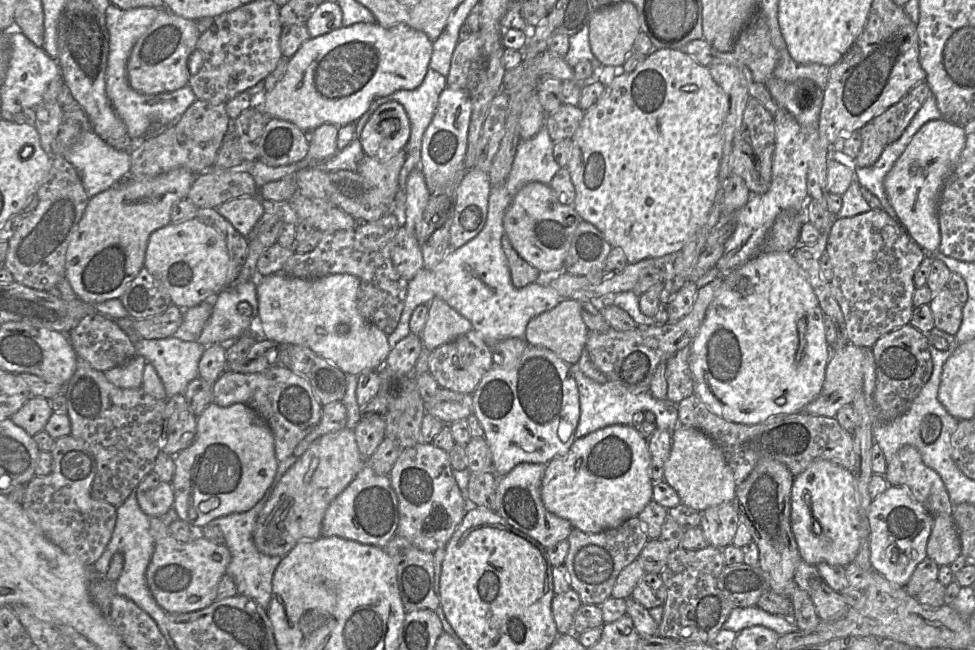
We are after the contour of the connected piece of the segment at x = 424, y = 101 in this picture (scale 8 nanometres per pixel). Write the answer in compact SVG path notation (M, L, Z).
M428 69L417 88L397 90L390 95L376 98L355 122L355 138L359 139L365 123L380 105L389 101L399 102L404 107L410 122L410 135L404 147L405 156L415 154L416 167L419 167L423 134L435 114L439 95L446 87L446 77Z

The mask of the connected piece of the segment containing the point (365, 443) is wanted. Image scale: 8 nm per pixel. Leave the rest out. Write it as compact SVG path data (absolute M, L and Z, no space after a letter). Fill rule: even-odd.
M368 413L361 417L354 433L357 447L365 460L368 460L385 438L385 417Z

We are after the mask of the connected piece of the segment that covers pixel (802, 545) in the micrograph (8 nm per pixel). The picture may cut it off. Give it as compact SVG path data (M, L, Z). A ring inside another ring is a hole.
M819 460L812 463L794 478L790 505L791 529L803 561L811 565L826 562L843 567L854 562L858 554L860 540L870 535L870 524L868 517L861 516L859 513L856 479L852 472L828 460Z

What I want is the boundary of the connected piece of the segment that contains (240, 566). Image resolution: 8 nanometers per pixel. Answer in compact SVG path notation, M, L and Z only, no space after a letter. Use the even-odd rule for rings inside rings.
M291 454L285 460L278 462L277 471L272 484L252 508L241 513L232 513L219 517L211 523L211 525L221 528L225 538L224 544L231 554L231 560L228 564L226 574L234 580L239 594L256 601L265 610L269 608L272 601L273 577L282 558L265 556L257 550L253 541L254 526L259 512L270 498L274 488L284 473L296 462L296 460L297 457L294 454Z

